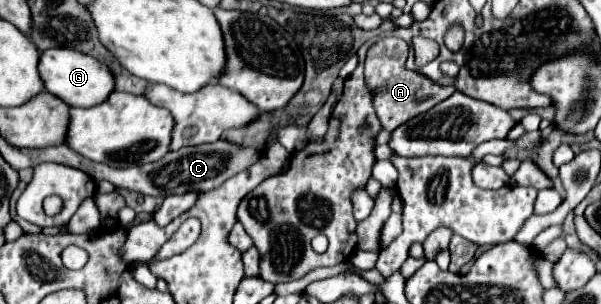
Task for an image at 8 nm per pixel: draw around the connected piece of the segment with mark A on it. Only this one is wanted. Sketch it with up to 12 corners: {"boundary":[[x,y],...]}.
{"boundary":[[398,37],[370,45],[364,77],[376,87],[376,113],[396,125],[456,91],[404,69]]}

